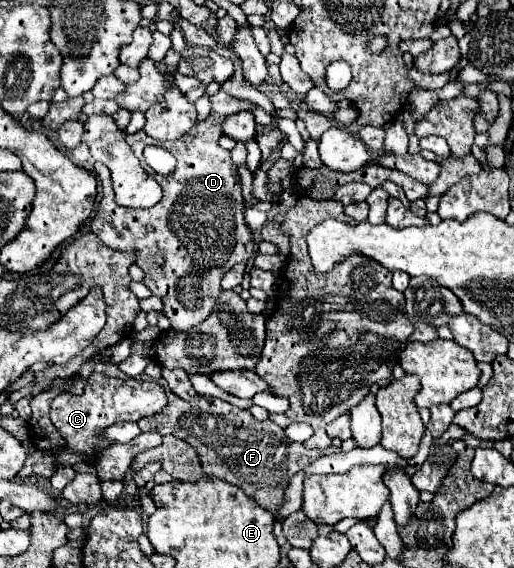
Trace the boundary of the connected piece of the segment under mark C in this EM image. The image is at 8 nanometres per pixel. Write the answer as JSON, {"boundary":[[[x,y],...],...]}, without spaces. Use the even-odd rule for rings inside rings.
{"boundary":[[[91,374],[83,394],[63,392],[51,402],[51,422],[65,438],[67,448],[85,456],[85,462],[95,464],[95,456],[109,448],[113,442],[103,440],[101,434],[119,422],[137,422],[139,418],[157,414],[167,404],[165,390],[157,382],[137,378],[111,378],[105,374]]]}

